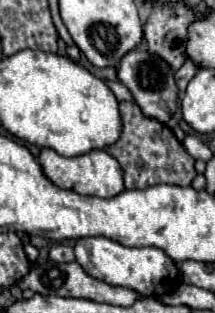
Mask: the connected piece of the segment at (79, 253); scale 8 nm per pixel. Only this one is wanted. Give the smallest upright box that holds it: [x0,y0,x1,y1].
[74,238,178,296]

